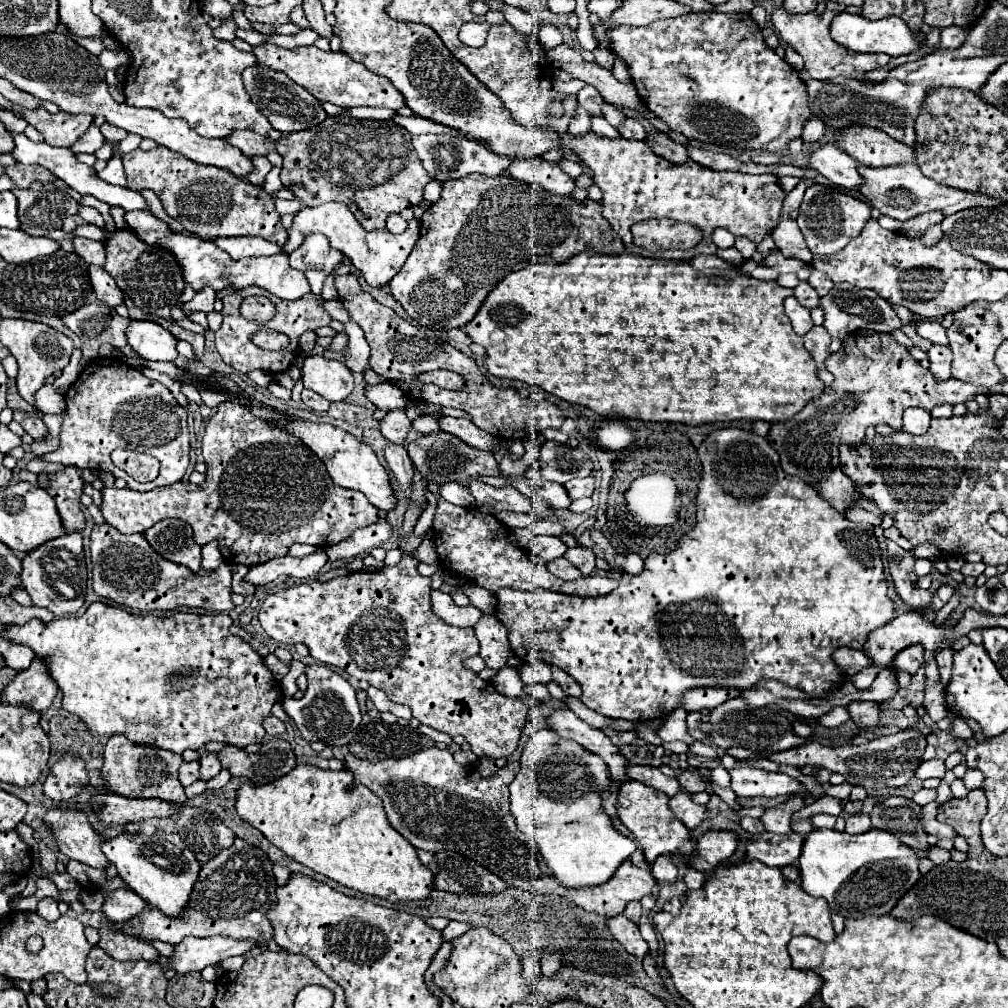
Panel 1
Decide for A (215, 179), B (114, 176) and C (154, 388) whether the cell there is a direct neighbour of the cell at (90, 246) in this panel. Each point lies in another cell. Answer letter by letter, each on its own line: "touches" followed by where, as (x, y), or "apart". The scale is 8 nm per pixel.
A: apart
B: apart
C: apart

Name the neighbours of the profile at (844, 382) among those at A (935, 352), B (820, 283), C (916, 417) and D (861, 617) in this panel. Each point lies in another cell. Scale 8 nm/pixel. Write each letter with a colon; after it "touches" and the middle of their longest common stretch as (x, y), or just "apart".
A: touches (936, 376)
B: apart
C: touches (911, 407)
D: touches (803, 480)

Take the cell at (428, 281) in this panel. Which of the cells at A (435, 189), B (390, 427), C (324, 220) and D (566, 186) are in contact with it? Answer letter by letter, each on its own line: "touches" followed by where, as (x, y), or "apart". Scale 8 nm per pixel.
A: touches (440, 195)
B: apart
C: touches (407, 252)
D: touches (534, 185)

